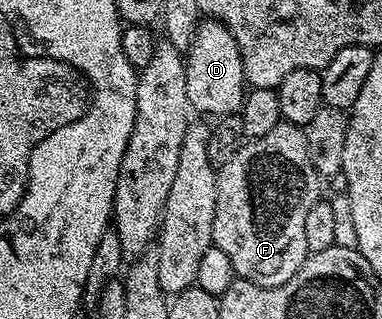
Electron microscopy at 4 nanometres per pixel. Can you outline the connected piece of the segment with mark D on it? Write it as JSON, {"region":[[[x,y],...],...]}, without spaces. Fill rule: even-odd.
{"region":[[[203,19],[192,38],[192,46],[184,54],[186,61],[186,85],[188,102],[195,113],[203,112],[203,117],[221,118],[237,113],[242,106],[242,97],[248,91],[244,66],[236,38],[218,20]]]}

